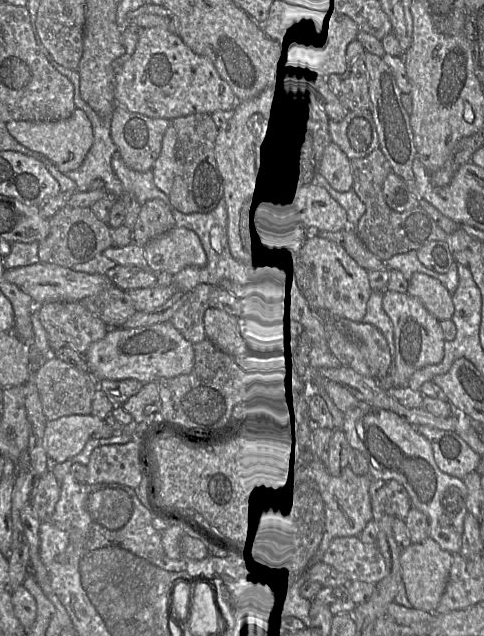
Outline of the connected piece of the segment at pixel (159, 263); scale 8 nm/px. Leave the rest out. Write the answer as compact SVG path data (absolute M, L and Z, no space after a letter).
M174 226L144 246L145 259L154 273L175 274L187 266L203 267L207 256L198 235Z

